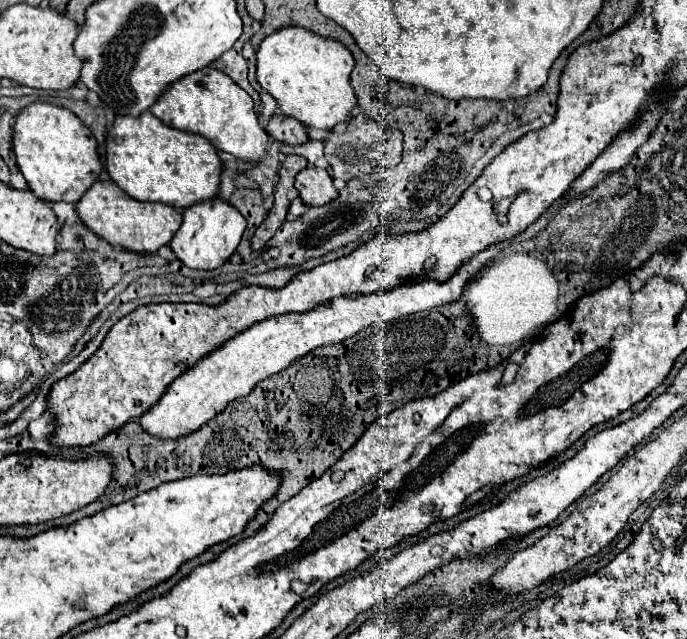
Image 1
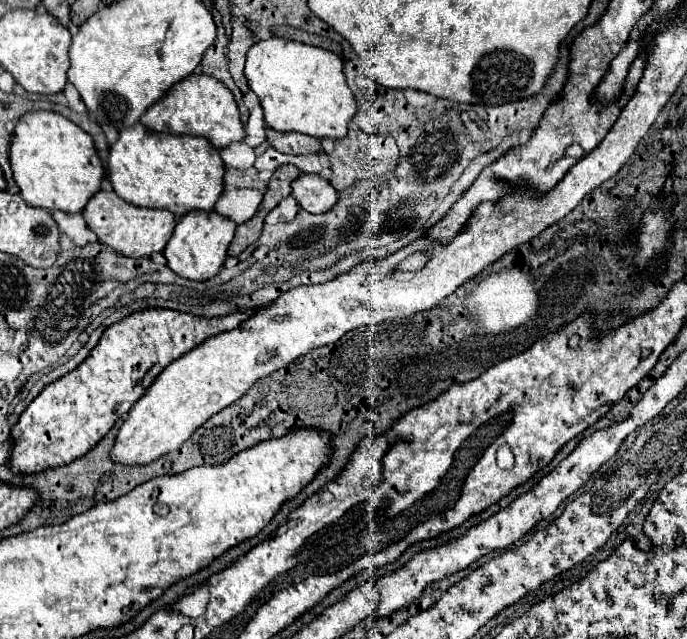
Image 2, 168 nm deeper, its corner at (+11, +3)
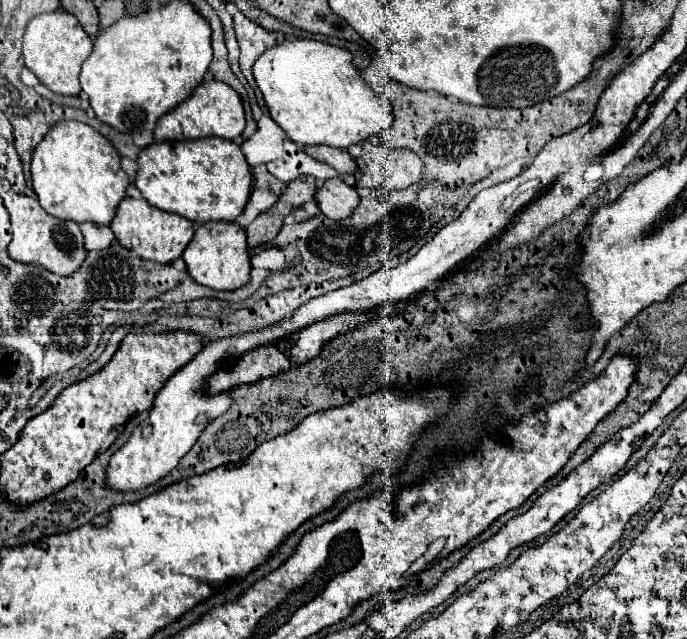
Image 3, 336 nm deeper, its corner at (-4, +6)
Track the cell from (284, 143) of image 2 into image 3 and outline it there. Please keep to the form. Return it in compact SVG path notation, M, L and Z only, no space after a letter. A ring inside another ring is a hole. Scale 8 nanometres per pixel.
M306 146L306 154L312 158L336 168L338 174L354 174L356 172L356 160L346 152L346 150L336 150L332 146Z

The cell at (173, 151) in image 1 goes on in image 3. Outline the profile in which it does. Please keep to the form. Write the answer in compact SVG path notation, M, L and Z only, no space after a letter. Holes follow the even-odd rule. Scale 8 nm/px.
M212 136L176 144L150 144L138 156L138 176L134 184L152 206L184 216L190 222L234 222L248 204L252 192L252 174L236 142Z

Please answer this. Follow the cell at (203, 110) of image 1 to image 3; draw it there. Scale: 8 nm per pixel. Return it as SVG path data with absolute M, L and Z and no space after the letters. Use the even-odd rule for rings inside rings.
M210 80L202 82L192 96L188 96L180 106L164 114L160 122L156 124L154 138L158 142L178 142L178 140L194 140L194 138L204 138L204 136L220 136L226 140L234 140L242 134L246 126L244 118L244 106L236 90L230 86L224 86L222 82Z

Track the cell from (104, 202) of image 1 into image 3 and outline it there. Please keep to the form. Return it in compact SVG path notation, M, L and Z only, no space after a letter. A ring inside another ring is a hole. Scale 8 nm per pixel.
M126 198L118 206L116 218L114 218L110 228L124 248L136 252L144 260L152 260L158 264L170 264L176 258L180 258L184 248L188 246L188 242L194 236L194 224L192 222L188 222L186 218L180 218L178 214L162 212L160 208L154 208L152 204L148 204L144 198L140 198L140 200Z

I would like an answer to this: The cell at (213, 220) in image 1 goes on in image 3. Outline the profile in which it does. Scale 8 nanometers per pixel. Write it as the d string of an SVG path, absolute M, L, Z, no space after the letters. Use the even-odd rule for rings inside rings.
M208 222L196 228L192 242L182 254L188 274L202 286L212 290L238 290L250 282L250 254L246 232L236 222Z

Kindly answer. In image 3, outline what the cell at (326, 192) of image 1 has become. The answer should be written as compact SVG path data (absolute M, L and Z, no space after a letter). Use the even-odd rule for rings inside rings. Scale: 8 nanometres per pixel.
M332 178L318 188L316 202L324 216L328 216L332 220L344 220L344 218L352 216L352 212L356 210L360 196L358 196L356 188L348 186L344 180Z

